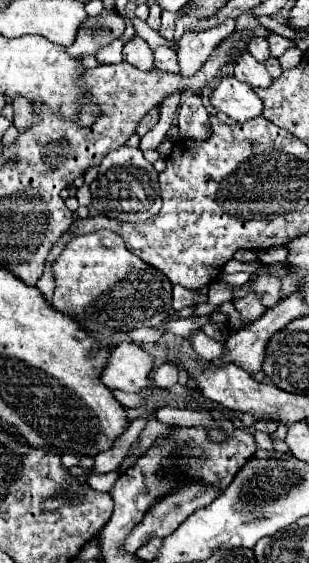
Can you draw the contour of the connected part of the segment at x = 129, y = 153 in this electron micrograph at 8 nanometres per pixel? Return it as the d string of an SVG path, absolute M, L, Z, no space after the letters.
M123 145L121 149L109 151L99 165L99 173L91 183L91 205L99 215L117 221L147 221L161 209L157 171L145 161L139 149Z

